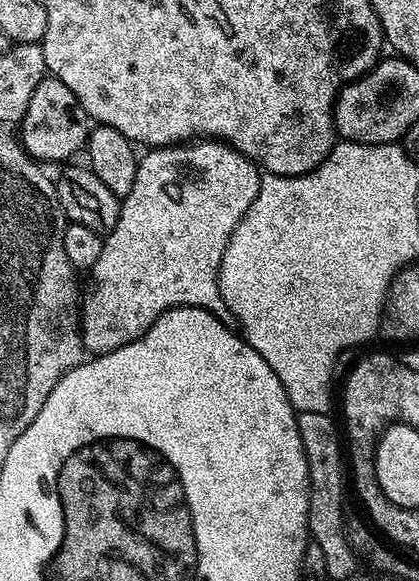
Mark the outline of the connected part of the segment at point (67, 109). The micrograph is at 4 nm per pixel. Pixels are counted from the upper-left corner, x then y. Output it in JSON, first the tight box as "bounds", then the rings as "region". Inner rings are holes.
{"bounds":[19,75,91,162],"region":[[[46,75],[31,94],[27,110],[19,123],[19,139],[22,148],[38,162],[45,160],[69,160],[89,143],[91,121],[83,110],[79,98],[63,86],[56,76]]]}

